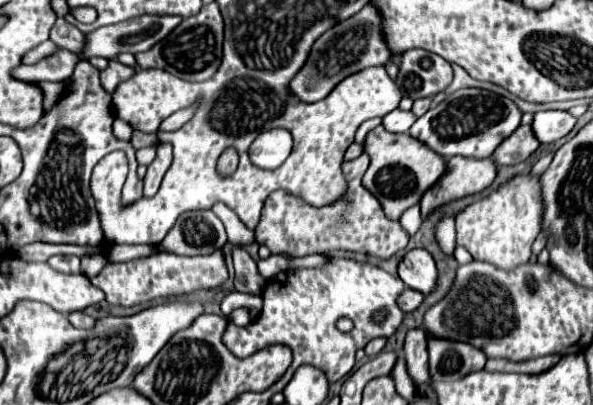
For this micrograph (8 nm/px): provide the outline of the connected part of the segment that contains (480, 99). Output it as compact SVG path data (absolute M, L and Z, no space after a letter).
M460 89L418 117L410 135L444 159L454 155L484 159L492 157L494 149L520 125L520 117L522 111L506 97L482 89Z

